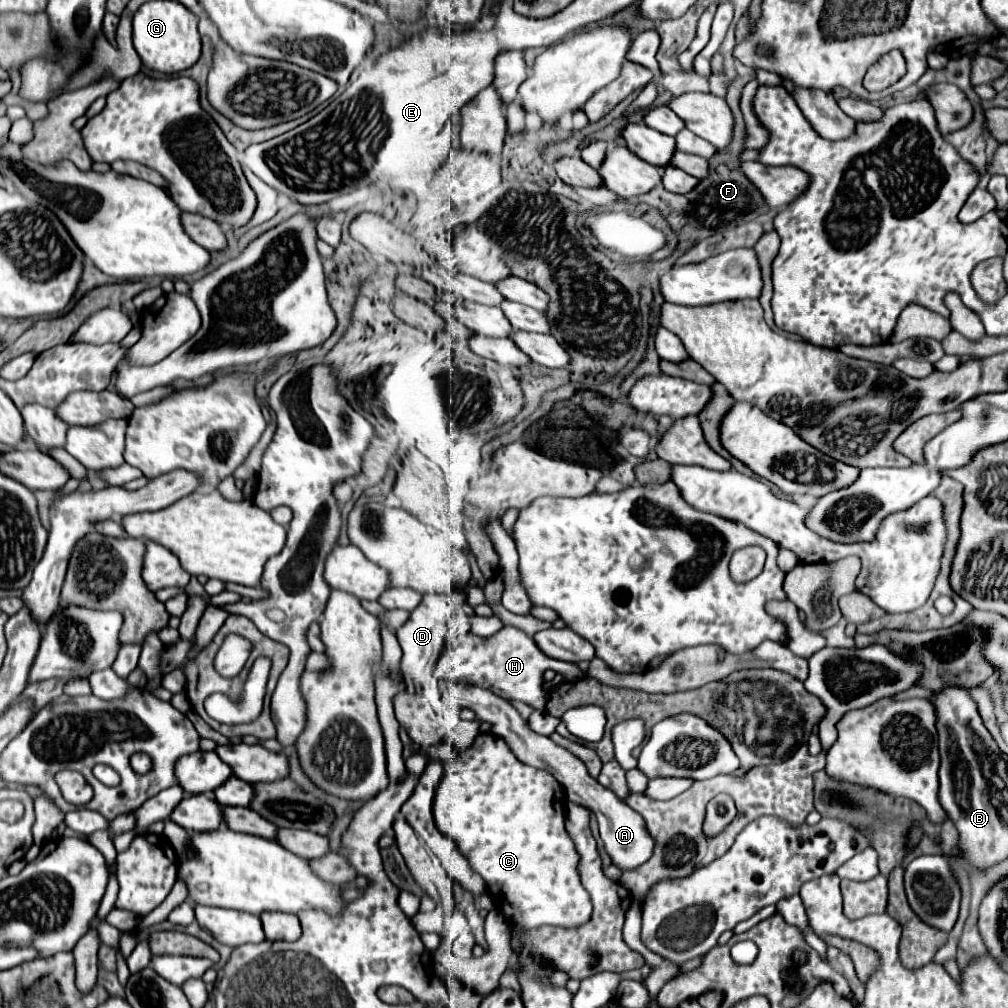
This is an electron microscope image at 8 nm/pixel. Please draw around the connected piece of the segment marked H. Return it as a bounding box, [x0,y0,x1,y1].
[433,627,584,711]

